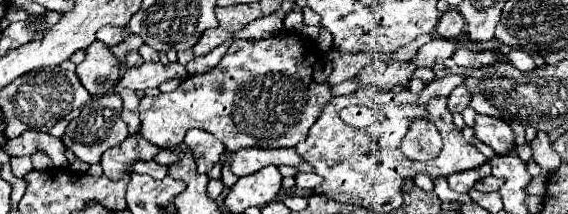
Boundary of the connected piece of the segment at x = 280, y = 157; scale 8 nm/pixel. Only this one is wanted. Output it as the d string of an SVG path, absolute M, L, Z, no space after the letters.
M241 148L233 152L233 158L229 162L229 168L235 176L247 176L261 166L273 164L273 166L297 166L303 158L297 154L295 148L277 148L277 150L263 150L263 148Z

